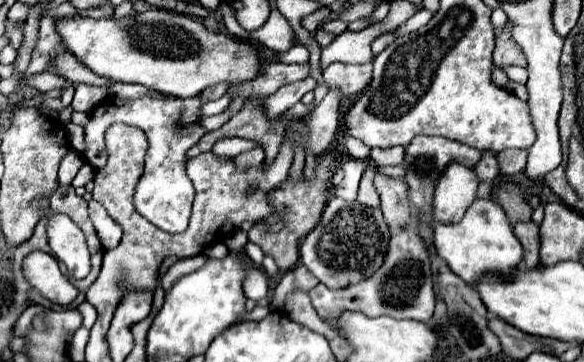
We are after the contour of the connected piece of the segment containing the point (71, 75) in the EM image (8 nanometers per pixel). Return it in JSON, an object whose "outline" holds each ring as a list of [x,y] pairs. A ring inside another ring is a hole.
{"outline":[[[58,54],[58,70],[54,70],[58,76],[66,78],[72,84],[92,84],[92,86],[112,86],[114,82],[106,76],[94,74],[88,66],[84,66],[80,60],[76,60],[74,54]]]}

